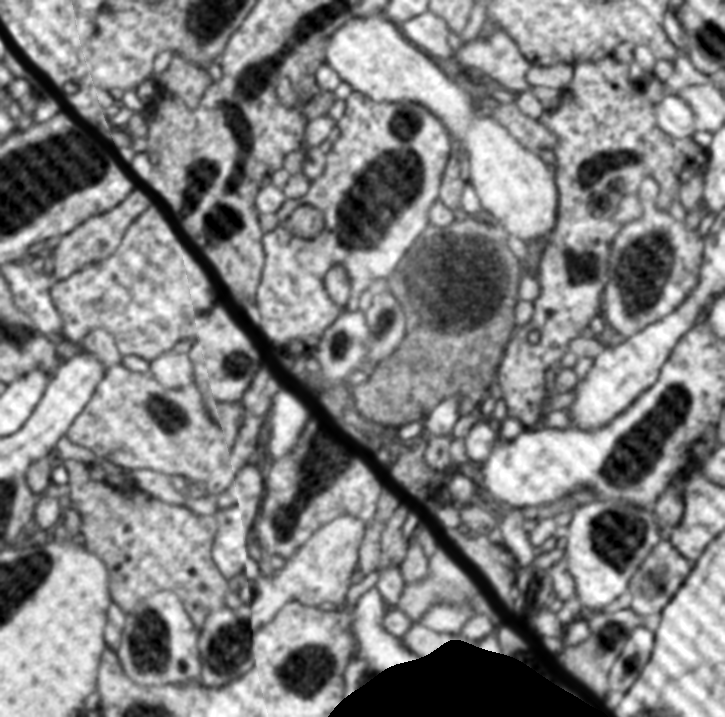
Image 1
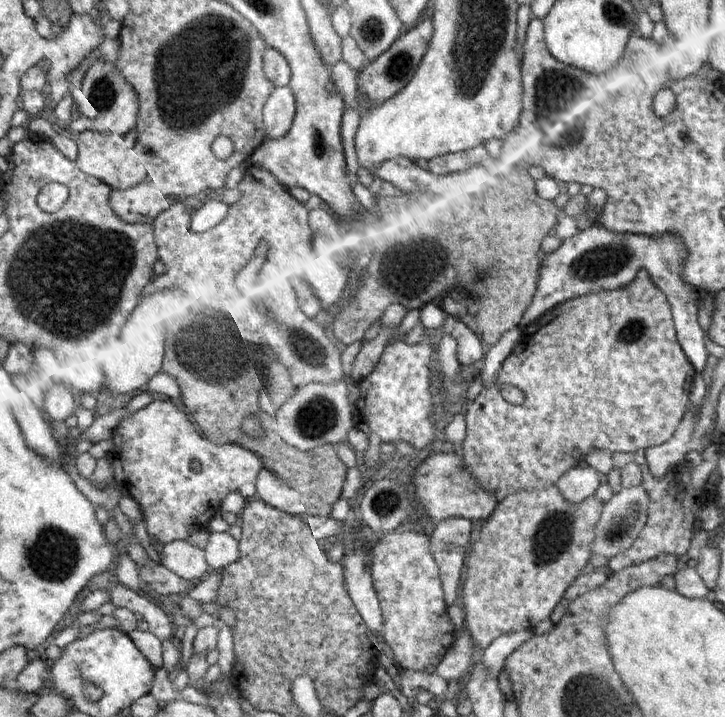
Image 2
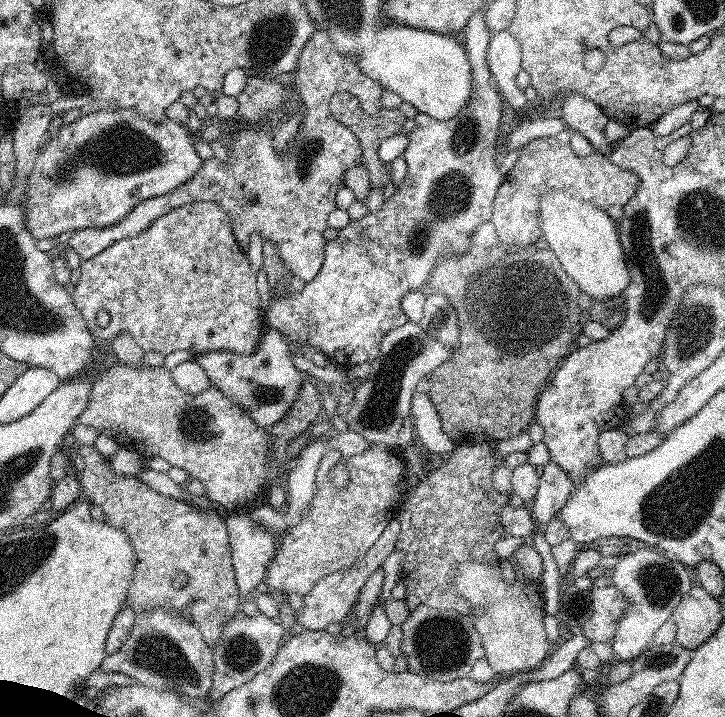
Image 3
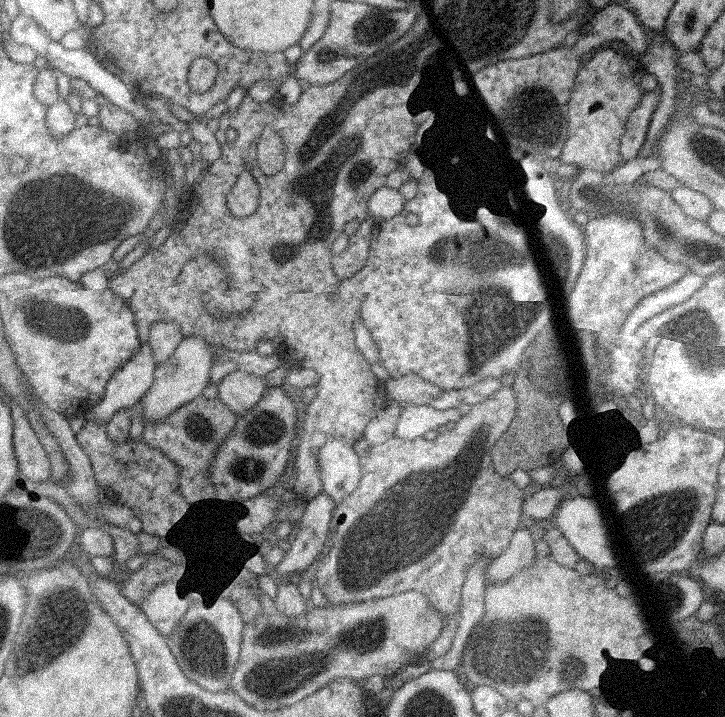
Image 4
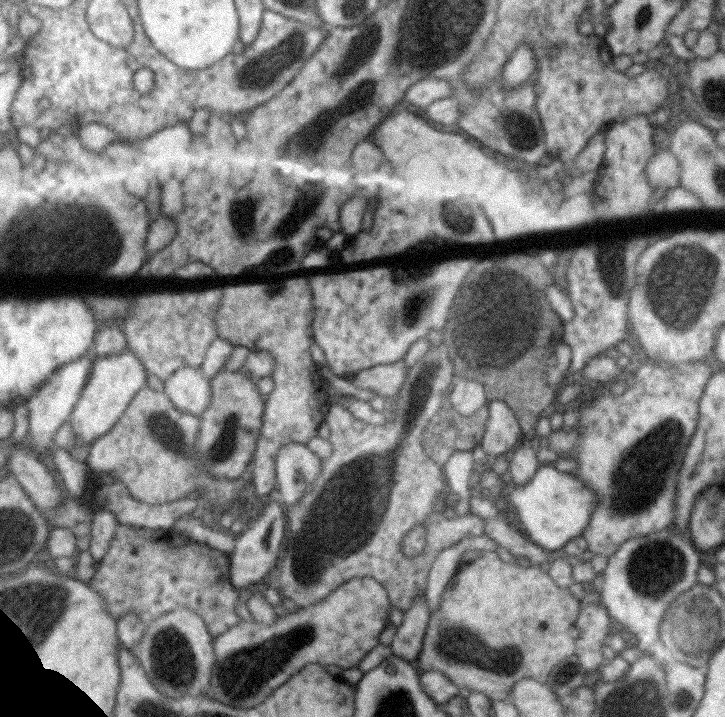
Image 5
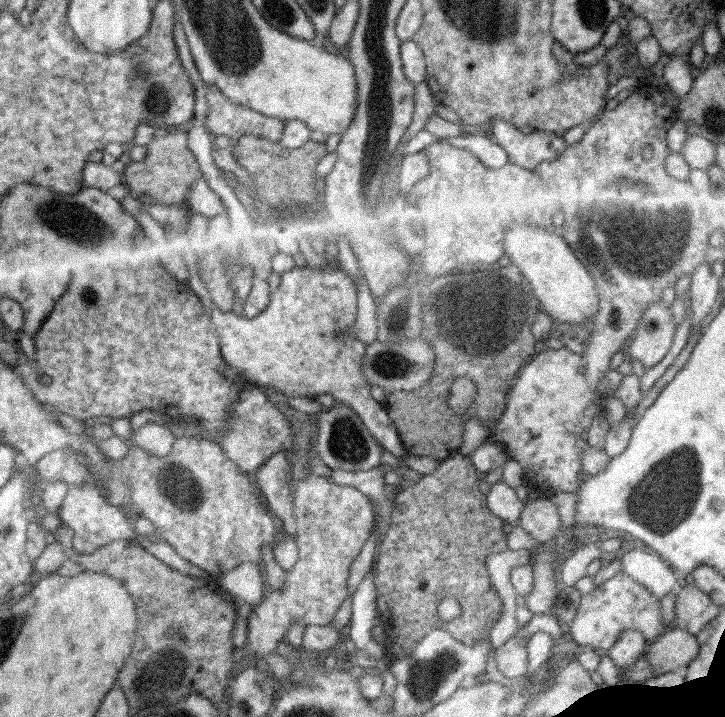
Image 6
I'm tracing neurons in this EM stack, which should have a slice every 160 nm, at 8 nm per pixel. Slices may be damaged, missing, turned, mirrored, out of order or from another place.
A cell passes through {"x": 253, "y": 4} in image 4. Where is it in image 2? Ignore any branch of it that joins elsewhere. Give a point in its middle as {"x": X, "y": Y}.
{"x": 588, "y": 28}

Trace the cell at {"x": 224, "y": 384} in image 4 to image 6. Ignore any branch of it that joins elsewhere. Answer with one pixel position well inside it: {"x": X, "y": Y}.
{"x": 157, "y": 439}

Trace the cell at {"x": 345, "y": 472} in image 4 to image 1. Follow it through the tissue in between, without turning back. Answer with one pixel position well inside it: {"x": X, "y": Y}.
{"x": 293, "y": 409}

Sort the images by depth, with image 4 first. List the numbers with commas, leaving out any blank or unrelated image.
4, 5, 1, 3, 6, 2

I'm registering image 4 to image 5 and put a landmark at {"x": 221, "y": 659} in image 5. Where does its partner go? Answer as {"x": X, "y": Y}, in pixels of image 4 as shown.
{"x": 252, "y": 669}

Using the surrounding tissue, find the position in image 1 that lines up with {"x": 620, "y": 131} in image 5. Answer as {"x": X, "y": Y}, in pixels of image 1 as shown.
{"x": 595, "y": 49}

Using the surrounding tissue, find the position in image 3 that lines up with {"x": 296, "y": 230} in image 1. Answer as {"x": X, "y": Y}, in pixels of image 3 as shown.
{"x": 360, "y": 240}

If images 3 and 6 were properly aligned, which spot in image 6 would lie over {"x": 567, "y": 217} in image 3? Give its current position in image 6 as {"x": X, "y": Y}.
{"x": 510, "y": 217}

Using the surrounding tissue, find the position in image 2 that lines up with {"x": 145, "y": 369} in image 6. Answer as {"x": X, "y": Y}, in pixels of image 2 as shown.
{"x": 581, "y": 400}

